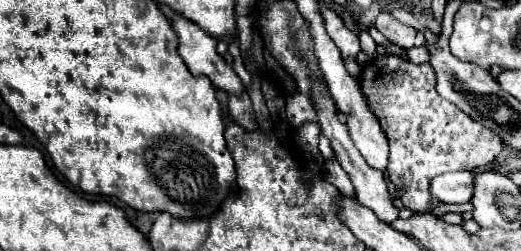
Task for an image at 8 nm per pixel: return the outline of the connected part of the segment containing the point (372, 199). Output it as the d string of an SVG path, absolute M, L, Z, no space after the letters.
M317 83L313 87L313 99L315 99L315 107L317 107L317 115L319 115L319 125L321 125L321 131L325 133L325 137L331 139L331 147L341 163L341 167L347 171L347 175L351 177L351 183L355 187L355 197L361 205L369 207L375 211L375 215L381 219L381 221L395 221L399 217L399 209L393 205L391 201L391 195L389 195L389 189L387 189L387 183L383 179L383 173L369 167L365 163L365 159L361 157L361 153L355 149L349 133L347 133L347 127L343 123L339 123L337 119L337 109L335 109L335 103L331 99L331 95L327 93L327 85L325 83Z

